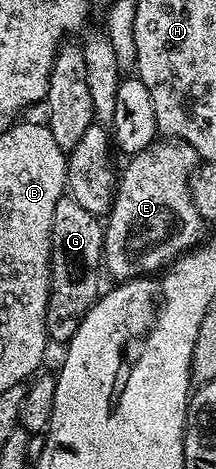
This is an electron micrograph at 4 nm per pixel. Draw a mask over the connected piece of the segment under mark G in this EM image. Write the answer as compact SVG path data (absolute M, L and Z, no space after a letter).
M64 197L57 201L57 209L53 209L53 225L51 226L51 292L47 306L47 337L52 344L66 345L70 343L71 338L77 333L81 321L87 316L89 309L101 294L99 271L101 275L104 230L104 224L97 216L89 213L89 209L77 205L75 199Z

